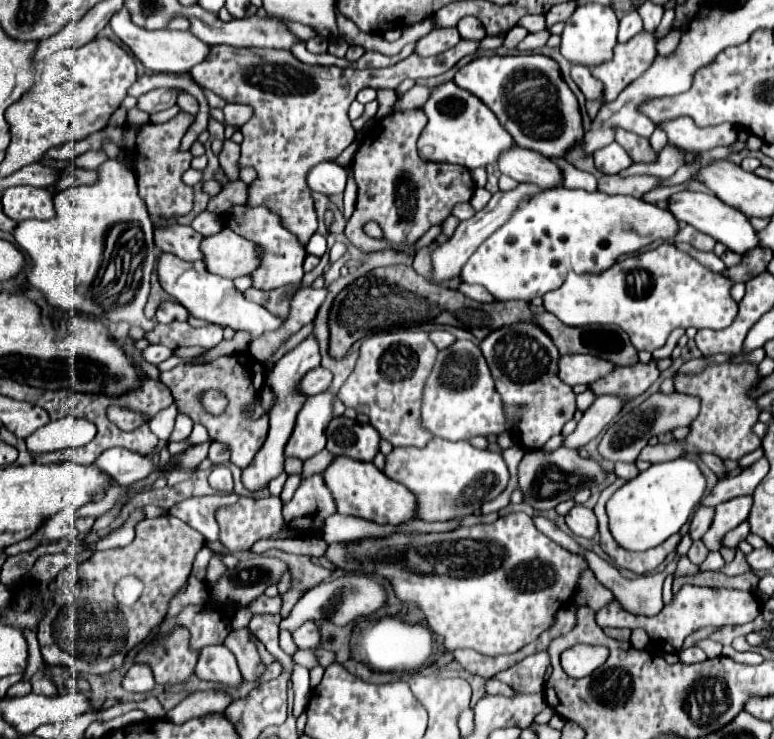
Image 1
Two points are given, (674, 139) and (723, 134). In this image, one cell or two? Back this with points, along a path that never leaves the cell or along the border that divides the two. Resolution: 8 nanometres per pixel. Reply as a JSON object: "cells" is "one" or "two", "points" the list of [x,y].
{"cells":"one","points":[[699,144]]}

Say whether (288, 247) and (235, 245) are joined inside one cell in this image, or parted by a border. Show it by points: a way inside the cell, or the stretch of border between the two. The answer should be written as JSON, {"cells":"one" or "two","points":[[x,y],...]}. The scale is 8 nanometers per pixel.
{"cells":"two","points":[[225,228],[232,229],[234,233],[241,235],[245,240],[253,241],[253,244],[256,245],[256,251],[259,252],[259,263],[249,275]]}

